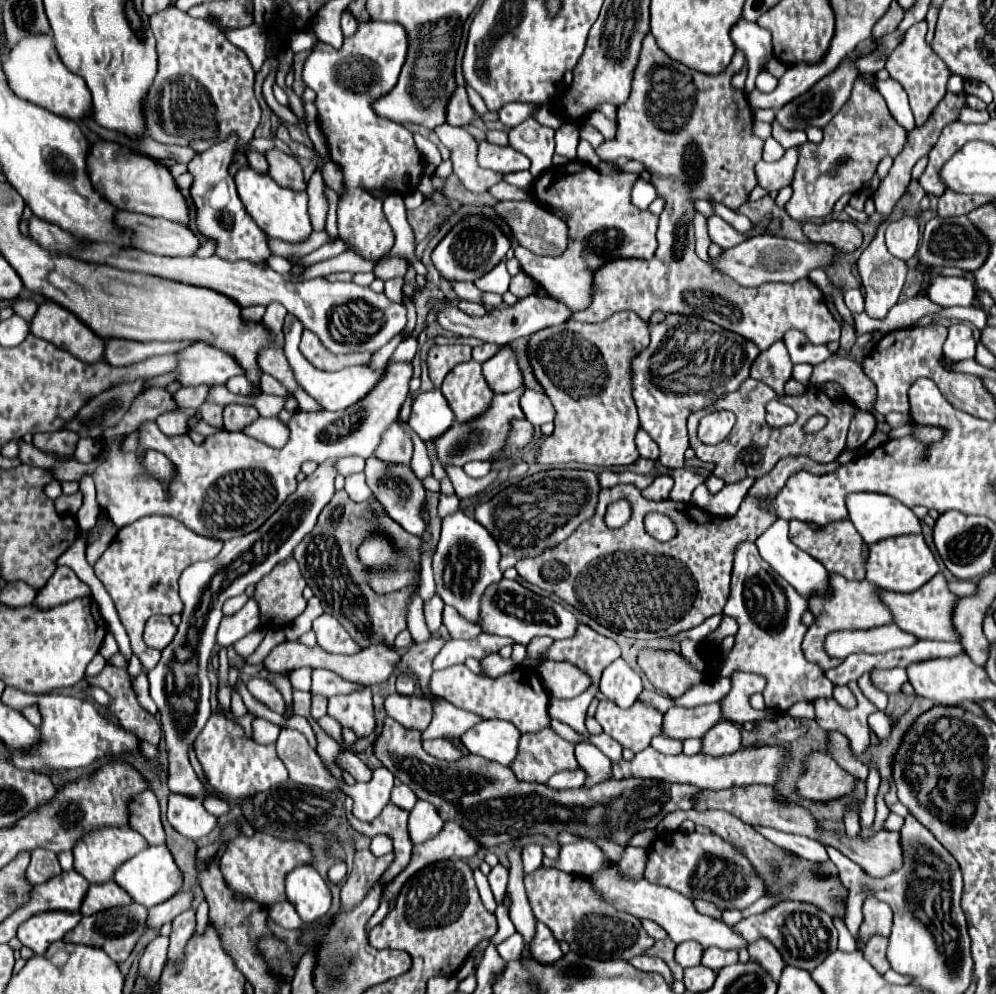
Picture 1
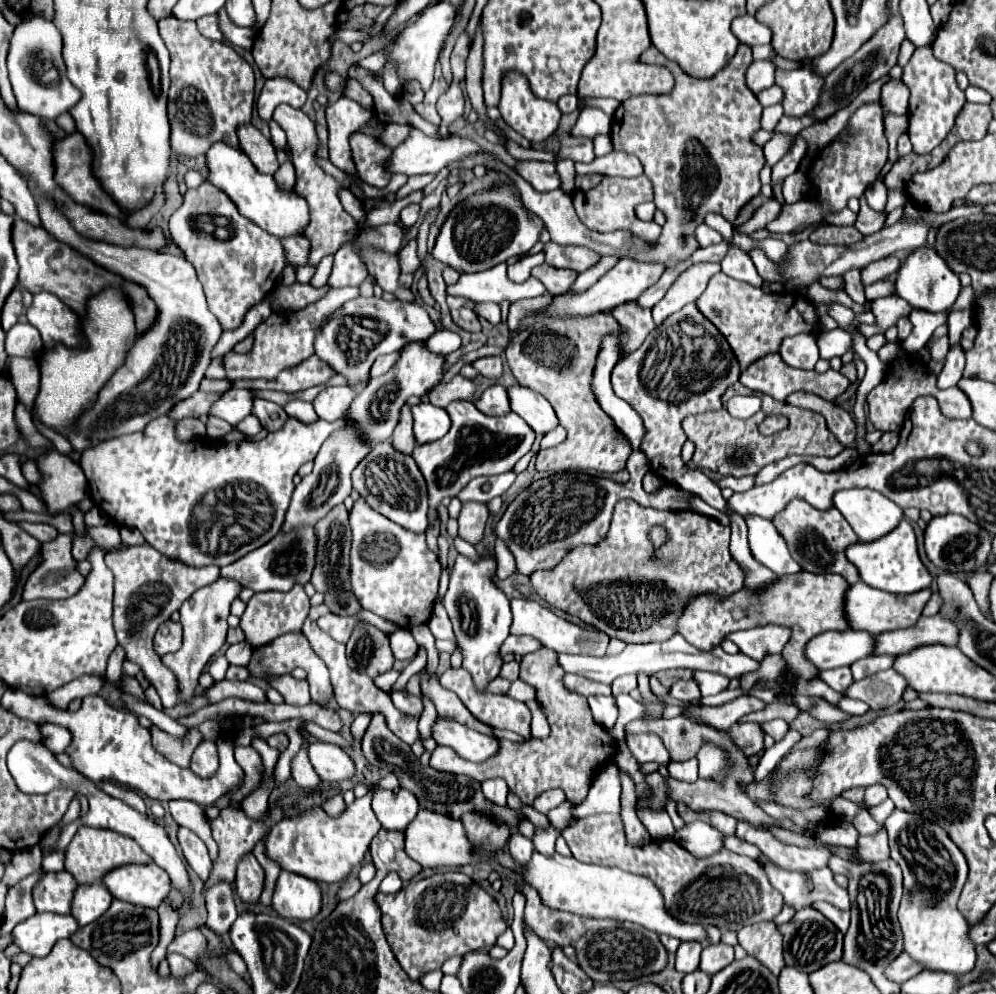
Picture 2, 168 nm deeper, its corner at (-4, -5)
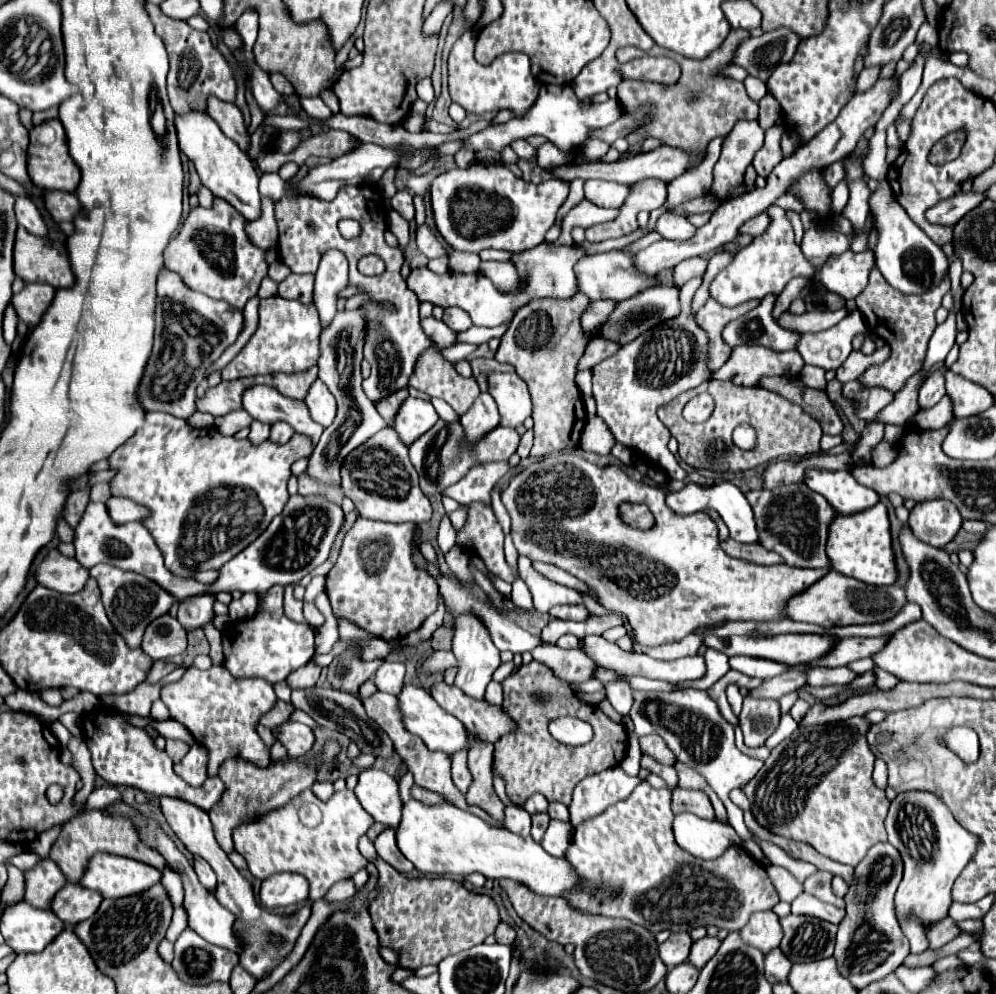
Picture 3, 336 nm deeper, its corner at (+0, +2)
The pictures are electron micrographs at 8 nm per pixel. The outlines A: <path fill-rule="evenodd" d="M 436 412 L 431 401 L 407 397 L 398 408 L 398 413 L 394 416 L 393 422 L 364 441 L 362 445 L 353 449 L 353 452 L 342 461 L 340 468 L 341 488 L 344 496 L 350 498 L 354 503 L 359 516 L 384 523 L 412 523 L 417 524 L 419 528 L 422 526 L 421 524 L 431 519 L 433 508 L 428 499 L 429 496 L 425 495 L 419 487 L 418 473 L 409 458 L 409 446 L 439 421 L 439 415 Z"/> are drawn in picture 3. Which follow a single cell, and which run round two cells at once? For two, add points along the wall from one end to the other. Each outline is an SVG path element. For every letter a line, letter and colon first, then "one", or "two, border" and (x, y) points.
A: two, border (389, 424), (390, 428), (408, 446)

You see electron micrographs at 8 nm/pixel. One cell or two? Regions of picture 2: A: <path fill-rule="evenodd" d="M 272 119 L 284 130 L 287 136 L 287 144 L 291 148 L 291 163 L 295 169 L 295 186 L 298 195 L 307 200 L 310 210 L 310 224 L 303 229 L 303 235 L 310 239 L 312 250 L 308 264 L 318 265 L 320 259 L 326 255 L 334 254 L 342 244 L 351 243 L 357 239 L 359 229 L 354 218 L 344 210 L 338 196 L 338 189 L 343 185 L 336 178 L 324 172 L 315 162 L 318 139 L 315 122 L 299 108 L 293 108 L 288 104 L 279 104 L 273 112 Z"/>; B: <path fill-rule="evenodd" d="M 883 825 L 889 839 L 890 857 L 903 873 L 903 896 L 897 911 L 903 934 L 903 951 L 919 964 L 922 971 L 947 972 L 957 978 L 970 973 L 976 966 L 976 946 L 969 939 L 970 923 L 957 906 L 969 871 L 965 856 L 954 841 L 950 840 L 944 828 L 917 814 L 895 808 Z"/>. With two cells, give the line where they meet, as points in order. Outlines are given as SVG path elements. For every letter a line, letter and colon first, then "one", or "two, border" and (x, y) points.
A: one
B: one

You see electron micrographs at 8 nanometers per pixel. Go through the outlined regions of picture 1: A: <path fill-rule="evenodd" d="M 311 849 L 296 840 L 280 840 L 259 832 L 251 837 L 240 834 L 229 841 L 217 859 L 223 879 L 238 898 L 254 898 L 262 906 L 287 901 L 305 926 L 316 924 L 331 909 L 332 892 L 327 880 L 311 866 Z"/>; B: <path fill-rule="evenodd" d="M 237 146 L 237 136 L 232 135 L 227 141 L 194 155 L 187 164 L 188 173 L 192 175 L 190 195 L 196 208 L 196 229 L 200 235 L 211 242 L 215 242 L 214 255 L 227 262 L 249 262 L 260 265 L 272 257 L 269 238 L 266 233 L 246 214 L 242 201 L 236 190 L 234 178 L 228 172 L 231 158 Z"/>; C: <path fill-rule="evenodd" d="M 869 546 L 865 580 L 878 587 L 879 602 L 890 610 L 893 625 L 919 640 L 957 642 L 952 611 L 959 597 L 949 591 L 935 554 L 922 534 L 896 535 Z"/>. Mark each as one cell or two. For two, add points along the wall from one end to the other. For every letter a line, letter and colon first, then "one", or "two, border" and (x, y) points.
A: two, border (310, 866), (299, 864), (285, 876), (284, 892), (287, 900)
B: one
C: two, border (938, 573), (934, 574), (915, 590), (909, 592), (896, 592), (894, 590), (878, 588)

